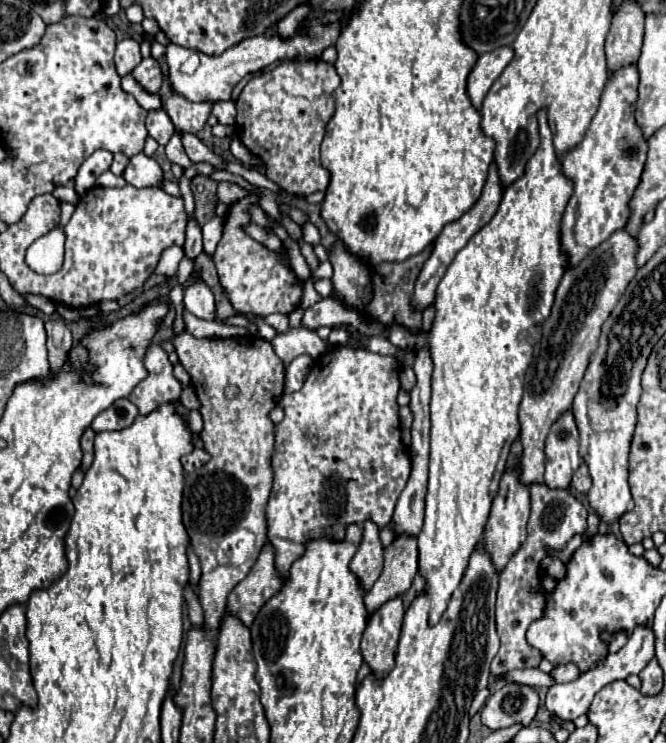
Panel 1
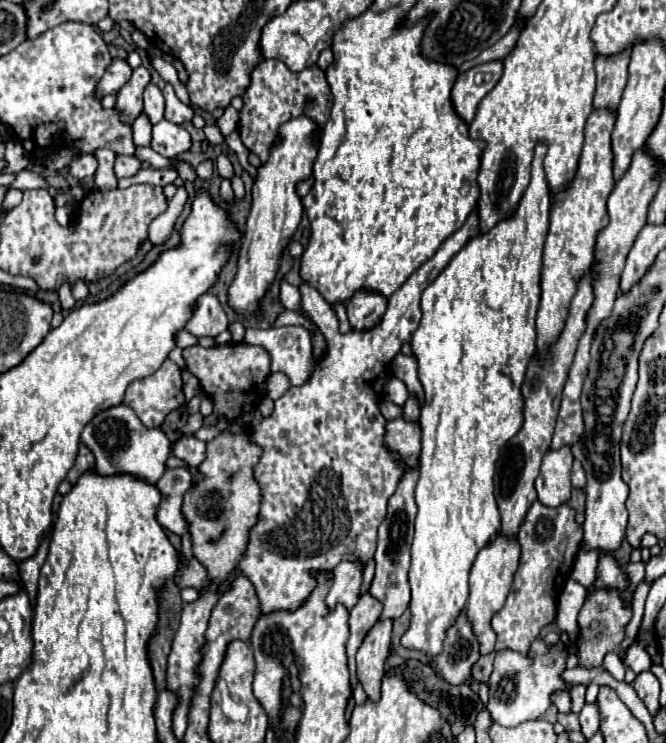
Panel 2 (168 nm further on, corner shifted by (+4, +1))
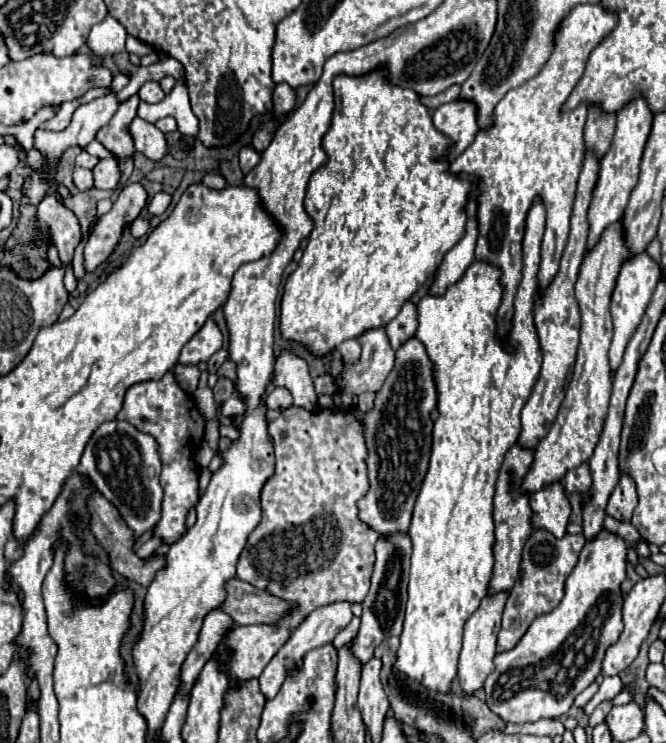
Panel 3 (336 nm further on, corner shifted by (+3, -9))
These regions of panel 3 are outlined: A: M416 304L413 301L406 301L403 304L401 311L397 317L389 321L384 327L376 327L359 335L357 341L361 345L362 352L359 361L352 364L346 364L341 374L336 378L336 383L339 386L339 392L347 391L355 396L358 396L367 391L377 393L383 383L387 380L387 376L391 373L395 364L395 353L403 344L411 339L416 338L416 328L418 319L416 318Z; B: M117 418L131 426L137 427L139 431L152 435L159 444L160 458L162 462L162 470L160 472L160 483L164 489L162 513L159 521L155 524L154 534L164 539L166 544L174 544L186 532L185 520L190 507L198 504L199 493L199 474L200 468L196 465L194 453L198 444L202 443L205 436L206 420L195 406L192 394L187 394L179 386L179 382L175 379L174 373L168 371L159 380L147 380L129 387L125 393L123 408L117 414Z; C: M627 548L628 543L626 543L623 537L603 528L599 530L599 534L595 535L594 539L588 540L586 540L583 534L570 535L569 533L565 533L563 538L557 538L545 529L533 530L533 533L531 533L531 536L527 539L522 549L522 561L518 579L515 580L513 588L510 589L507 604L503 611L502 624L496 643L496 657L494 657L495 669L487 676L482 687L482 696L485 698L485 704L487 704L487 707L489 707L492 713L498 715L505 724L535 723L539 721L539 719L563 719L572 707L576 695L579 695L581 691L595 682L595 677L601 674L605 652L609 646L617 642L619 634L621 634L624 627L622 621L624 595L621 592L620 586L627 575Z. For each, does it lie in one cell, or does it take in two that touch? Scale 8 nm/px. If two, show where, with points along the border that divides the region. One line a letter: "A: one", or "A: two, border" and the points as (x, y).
A: two, border (384, 327), (388, 343), (395, 352)
B: one
C: two, border (586, 540), (566, 577), (559, 601), (549, 611), (541, 614), (513, 646), (496, 654)

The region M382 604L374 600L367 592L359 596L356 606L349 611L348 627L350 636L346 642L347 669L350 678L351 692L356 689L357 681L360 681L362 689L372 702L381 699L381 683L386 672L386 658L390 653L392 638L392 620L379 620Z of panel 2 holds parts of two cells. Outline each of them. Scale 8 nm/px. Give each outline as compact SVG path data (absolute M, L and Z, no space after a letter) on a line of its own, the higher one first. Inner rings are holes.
M367 592L365 595L359 596L356 606L349 611L348 627L350 628L350 636L346 642L347 669L350 678L351 692L356 689L357 681L357 663L355 655L357 655L366 634L376 625L379 620L379 614L382 611L382 604L374 600Z
M378 620L358 648L355 660L357 679L372 702L381 699L381 683L386 672L386 658L390 653L392 620Z

